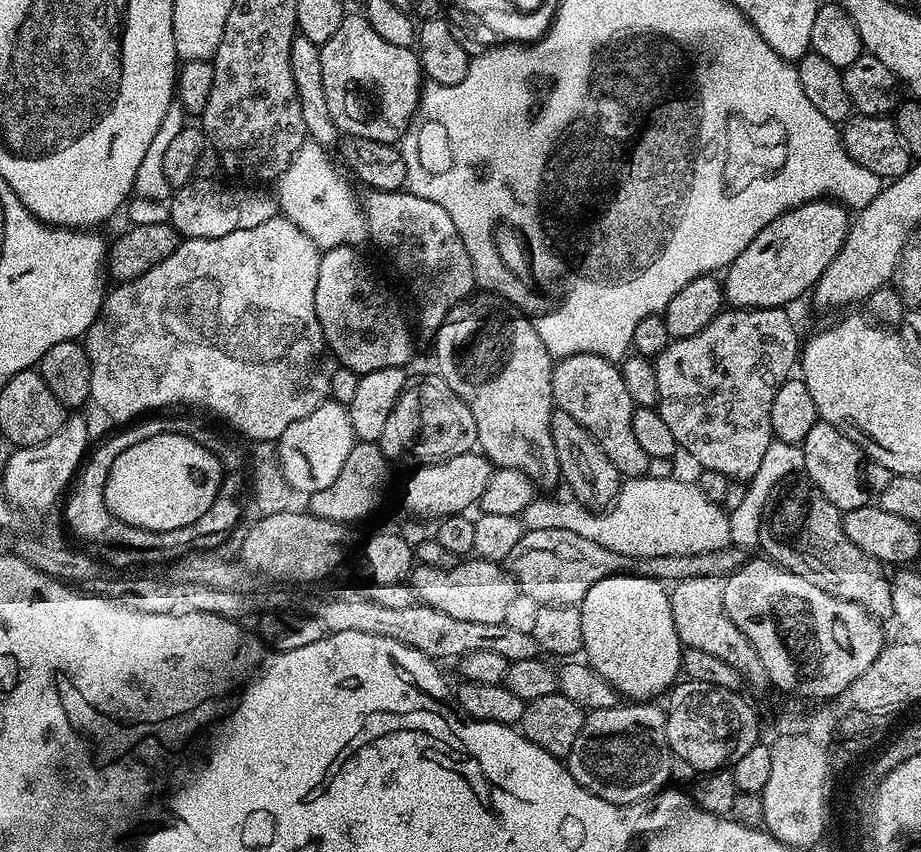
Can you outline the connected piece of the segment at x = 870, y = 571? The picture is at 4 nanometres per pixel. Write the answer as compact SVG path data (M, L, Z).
M789 478L774 486L765 504L763 524L760 527L760 538L767 559L781 564L786 570L794 570L806 582L810 582L826 598L836 604L852 609L865 624L880 628L896 624L896 607L894 606L893 573L883 568L881 561L870 554L862 554L858 546L852 546L846 538L840 536L833 524L833 513L830 505L814 485L803 478Z

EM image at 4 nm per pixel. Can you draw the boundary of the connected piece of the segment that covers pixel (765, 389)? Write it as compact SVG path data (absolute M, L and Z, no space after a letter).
M791 307L759 308L749 312L720 312L702 330L702 334L694 334L694 338L682 340L677 344L668 344L663 356L658 361L658 375L660 378L660 417L666 422L669 437L697 464L697 469L705 472L714 472L724 479L730 486L747 487L754 480L762 462L764 452L767 450L770 437L768 434L768 411L770 410L770 397L774 390L778 390L778 382L789 375L792 364L792 355L796 352L796 328L798 329L798 316Z

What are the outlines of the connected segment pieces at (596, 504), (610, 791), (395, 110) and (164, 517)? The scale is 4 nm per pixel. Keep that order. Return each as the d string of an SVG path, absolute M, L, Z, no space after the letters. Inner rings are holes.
M553 411L550 434L554 434L554 446L558 446L558 458L562 462L571 503L586 513L603 515L612 507L612 501L616 499L626 478L618 470L618 466L610 462L606 450L602 450L602 446L598 446L598 442L594 442L594 438L590 438L590 434L582 430L582 426L577 426L574 418L566 418L564 412Z
M607 702L601 703L599 706L593 707L591 711L585 715L582 726L578 730L578 734L574 738L574 742L569 746L568 751L562 757L562 763L566 774L581 788L585 788L592 796L597 796L599 800L605 800L608 804L628 804L632 800L640 800L646 794L650 794L654 789L661 787L665 783L664 767L668 764L668 756L670 757L670 745L668 742L668 725L666 723L665 713L657 710L652 706L645 706L642 708L634 708L631 706L614 706L611 708Z
M352 14L344 21L342 30L323 48L322 74L326 74L326 102L334 126L345 141L367 138L385 146L399 149L416 128L418 110L422 106L422 94L426 77L422 70L422 58L416 48L398 46L390 42L370 26L367 15Z
M153 438L121 450L102 478L103 513L135 529L150 531L173 530L191 522L214 492L208 459L199 449L177 439Z

